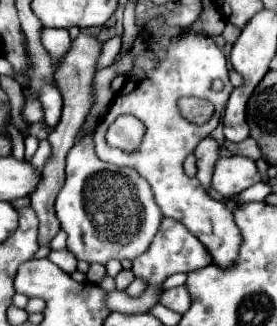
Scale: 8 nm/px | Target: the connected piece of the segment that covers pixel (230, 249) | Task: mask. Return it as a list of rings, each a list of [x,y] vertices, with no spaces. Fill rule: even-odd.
[[[177,27],[161,29],[159,33],[147,37],[145,43],[147,43],[147,51],[135,57],[133,69],[127,75],[127,81],[123,85],[125,91],[119,91],[115,95],[107,113],[103,115],[103,119],[97,123],[93,131],[93,143],[95,143],[97,157],[107,163],[137,169],[139,175],[145,177],[147,183],[151,185],[155,203],[159,205],[163,215],[173,217],[179,223],[183,223],[207,247],[207,251],[213,255],[213,263],[221,267],[229,267],[229,263],[237,257],[237,245],[241,245],[241,233],[237,231],[237,225],[233,221],[233,211],[225,207],[225,203],[211,199],[201,187],[201,183],[197,183],[197,179],[193,177],[187,177],[183,171],[185,157],[193,153],[199,141],[205,139],[205,135],[211,135],[215,127],[221,123],[225,103],[233,91],[233,85],[229,83],[227,59],[211,37],[193,33],[187,29],[177,29]],[[215,79],[221,79],[225,83],[223,91],[211,89],[211,83]],[[179,97],[209,99],[215,105],[215,115],[205,125],[189,123],[177,109]],[[127,113],[143,121],[147,127],[143,143],[137,153],[125,153],[121,149],[111,149],[105,143],[107,127],[119,115],[127,115]]]

